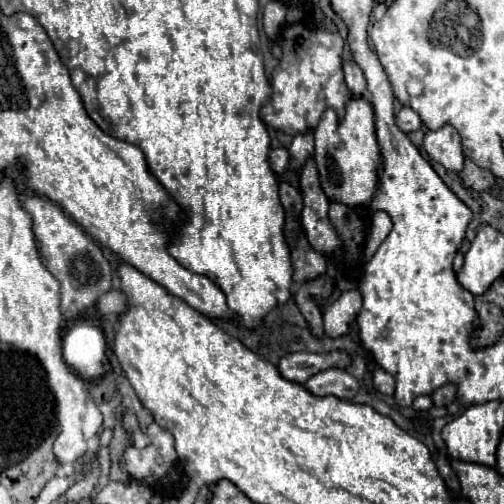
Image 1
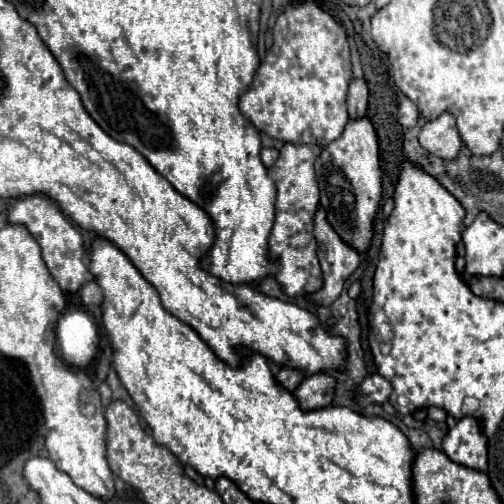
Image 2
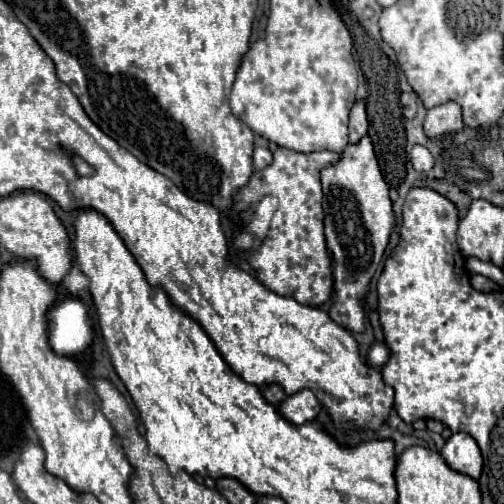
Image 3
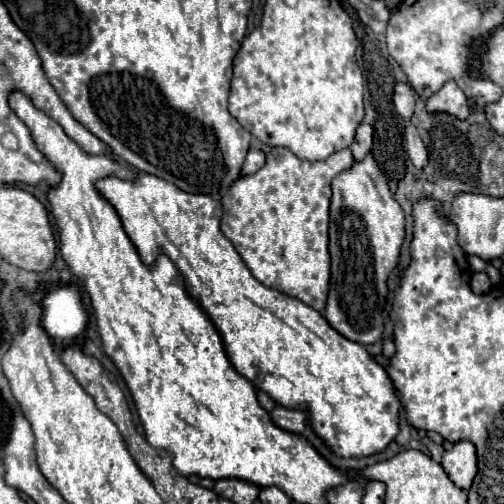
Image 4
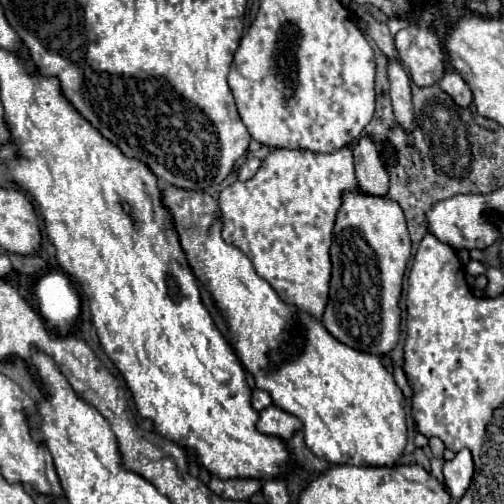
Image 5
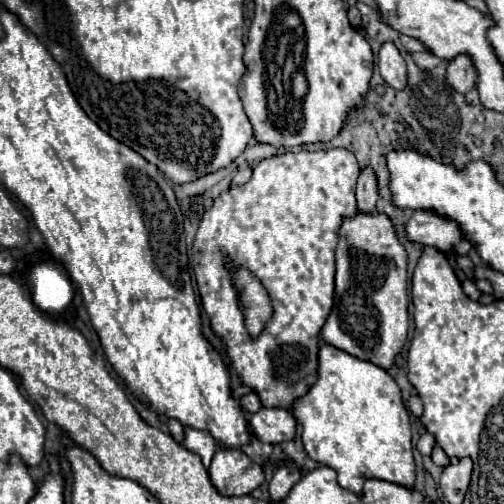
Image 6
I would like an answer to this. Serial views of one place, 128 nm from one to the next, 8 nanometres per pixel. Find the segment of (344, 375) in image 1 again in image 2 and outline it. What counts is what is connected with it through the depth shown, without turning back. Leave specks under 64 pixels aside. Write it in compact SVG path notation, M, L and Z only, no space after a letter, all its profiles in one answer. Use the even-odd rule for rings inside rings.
M314 374L300 382L294 390L294 398L300 404L300 410L318 410L330 406L334 398L336 380L330 374Z

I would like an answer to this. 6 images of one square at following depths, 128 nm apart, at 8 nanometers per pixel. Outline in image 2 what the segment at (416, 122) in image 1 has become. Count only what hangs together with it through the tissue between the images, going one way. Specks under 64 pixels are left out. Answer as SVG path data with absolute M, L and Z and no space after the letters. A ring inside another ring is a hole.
M404 98L398 106L398 122L400 124L416 124L418 122L418 108L410 98Z

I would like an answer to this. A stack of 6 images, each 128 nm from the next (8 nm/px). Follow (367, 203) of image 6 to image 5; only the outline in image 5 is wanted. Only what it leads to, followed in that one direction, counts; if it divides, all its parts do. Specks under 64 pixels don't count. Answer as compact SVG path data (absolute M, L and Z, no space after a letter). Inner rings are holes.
M362 138L354 146L354 160L360 192L370 196L384 196L388 192L388 172L382 166L376 146L370 138Z

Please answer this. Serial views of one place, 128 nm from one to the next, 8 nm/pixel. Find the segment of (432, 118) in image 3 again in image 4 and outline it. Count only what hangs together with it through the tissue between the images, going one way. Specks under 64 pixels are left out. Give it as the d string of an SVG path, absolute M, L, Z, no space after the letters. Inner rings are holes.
M454 80L446 82L436 94L426 100L426 104L428 112L452 112L452 116L460 116L460 120L468 118L472 112L466 94Z

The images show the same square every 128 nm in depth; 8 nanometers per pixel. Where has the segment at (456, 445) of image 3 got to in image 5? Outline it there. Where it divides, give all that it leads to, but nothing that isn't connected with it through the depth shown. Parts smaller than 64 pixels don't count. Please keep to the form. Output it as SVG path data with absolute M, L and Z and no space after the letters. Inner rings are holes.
M468 448L460 450L454 456L454 460L444 462L444 482L446 482L446 488L448 488L450 496L456 502L468 490L472 474L474 474L474 464L472 464L472 454L468 452Z

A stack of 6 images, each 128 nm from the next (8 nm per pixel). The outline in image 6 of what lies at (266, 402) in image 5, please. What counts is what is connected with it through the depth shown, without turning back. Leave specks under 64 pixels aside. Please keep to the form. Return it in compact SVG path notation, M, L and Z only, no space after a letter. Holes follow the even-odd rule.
M254 392L242 396L242 398L240 398L240 406L242 406L242 410L244 410L246 414L254 414L254 412L258 412L258 410L262 408L260 398L258 398Z

